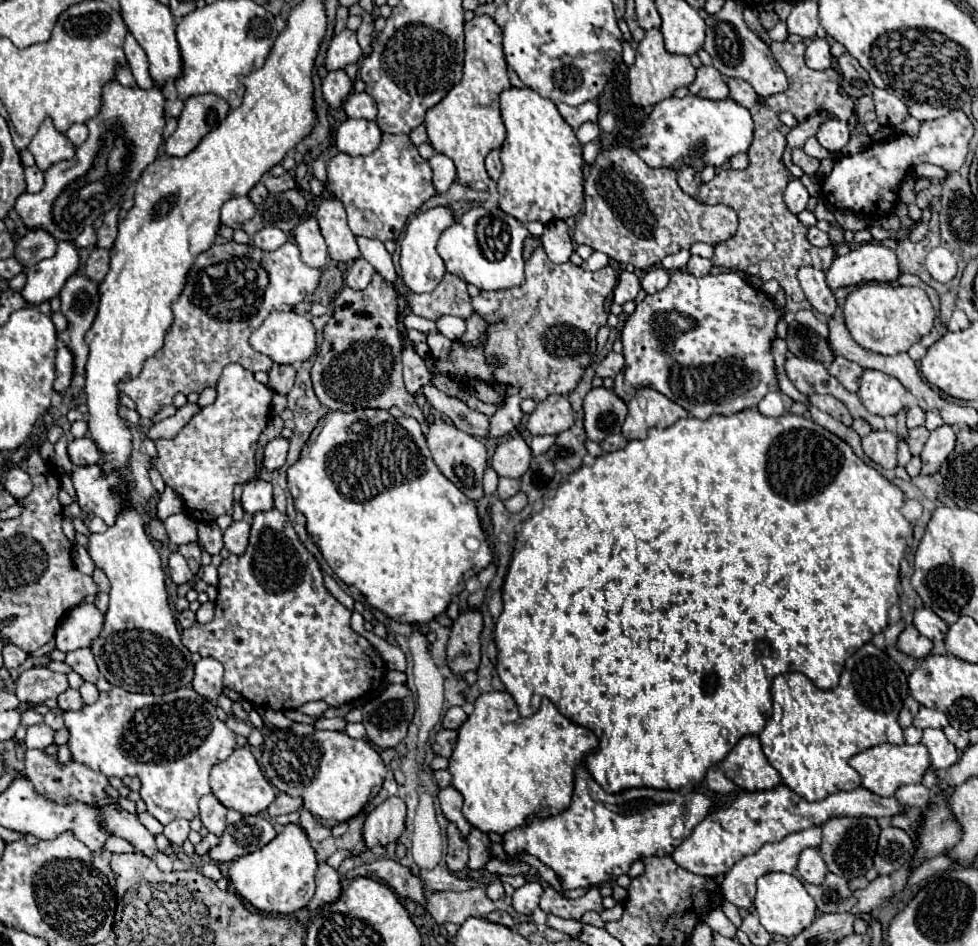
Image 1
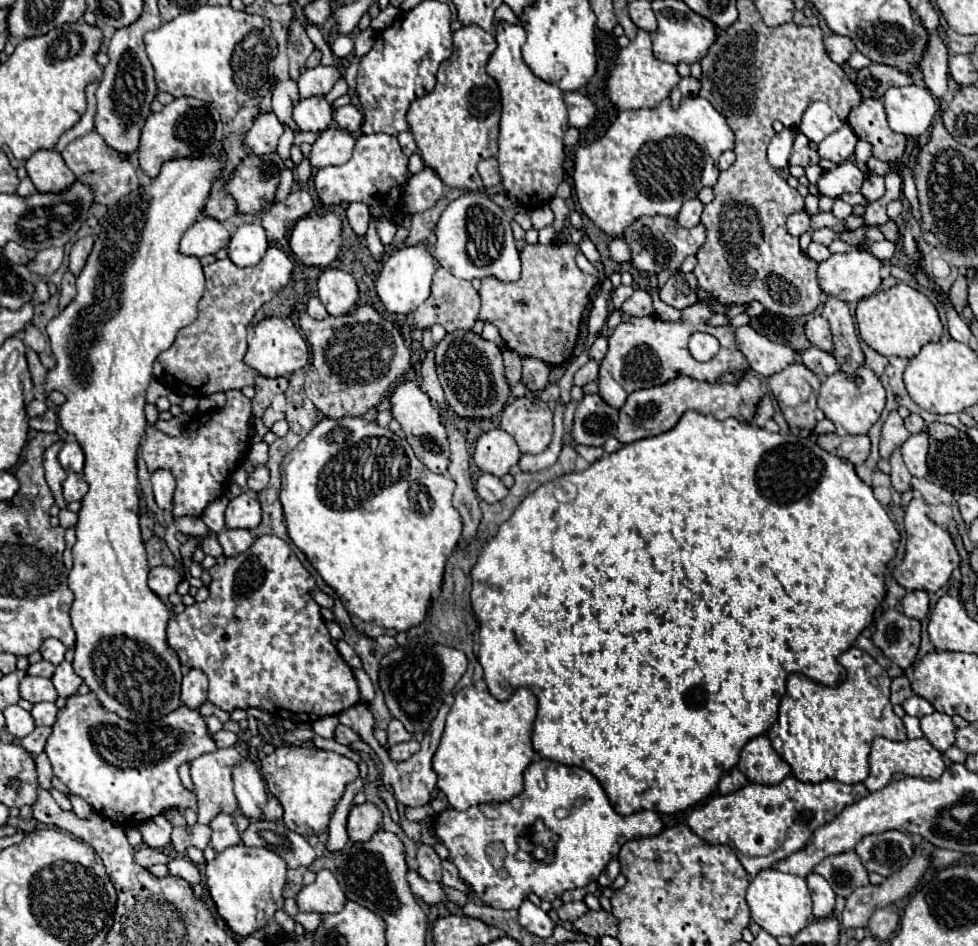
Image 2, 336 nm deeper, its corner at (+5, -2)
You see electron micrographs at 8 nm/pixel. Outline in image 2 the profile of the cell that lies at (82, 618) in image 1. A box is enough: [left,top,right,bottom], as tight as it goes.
[40,638,66,666]

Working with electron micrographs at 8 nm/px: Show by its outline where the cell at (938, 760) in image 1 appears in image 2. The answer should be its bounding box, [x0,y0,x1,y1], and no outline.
[920,712,956,752]

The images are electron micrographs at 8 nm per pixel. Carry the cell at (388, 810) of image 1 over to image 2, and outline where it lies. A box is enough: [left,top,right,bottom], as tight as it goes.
[348,802,382,842]

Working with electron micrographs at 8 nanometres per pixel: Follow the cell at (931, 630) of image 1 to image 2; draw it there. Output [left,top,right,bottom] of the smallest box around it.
[902,590,928,620]

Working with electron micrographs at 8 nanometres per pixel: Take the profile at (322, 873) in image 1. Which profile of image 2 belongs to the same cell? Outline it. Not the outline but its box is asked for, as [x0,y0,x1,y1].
[296,870,346,914]

